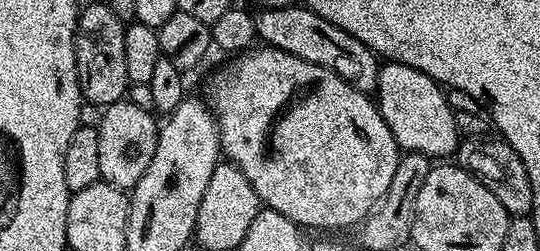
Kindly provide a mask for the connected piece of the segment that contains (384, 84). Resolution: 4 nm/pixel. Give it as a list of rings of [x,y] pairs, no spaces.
[[[382,62],[381,72],[377,75],[375,99],[381,108],[383,121],[387,121],[387,129],[391,129],[402,152],[428,155],[433,161],[444,160],[456,152],[458,116],[445,99],[442,84],[427,77],[427,73],[411,69],[411,65]]]

